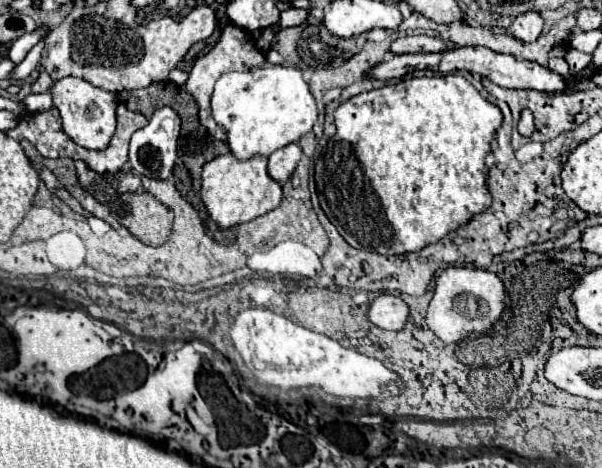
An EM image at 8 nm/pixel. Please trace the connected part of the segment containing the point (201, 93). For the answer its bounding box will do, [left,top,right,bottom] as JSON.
[185,25,265,141]

